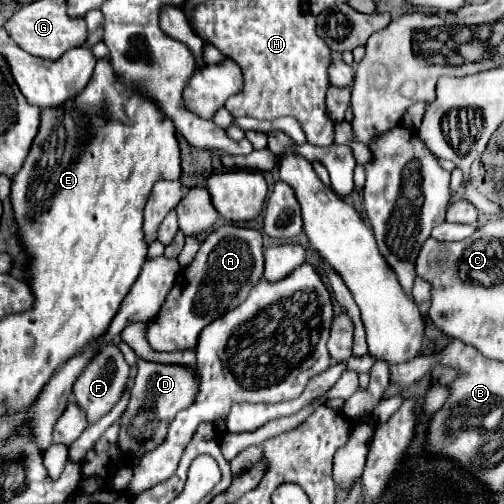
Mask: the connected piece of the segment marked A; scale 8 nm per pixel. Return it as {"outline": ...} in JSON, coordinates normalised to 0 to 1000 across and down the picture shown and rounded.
{"outline":[[[442,444],[395,488],[387,516],[359,536],[315,623],[292,639],[292,679],[312,698],[387,690],[399,655],[427,631],[474,607],[522,548],[522,472],[502,452]]]}

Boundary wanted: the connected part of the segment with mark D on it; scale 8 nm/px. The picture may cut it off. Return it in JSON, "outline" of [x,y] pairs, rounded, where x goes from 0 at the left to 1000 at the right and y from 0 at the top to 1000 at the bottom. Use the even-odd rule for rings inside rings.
{"outline":[[[272,714],[272,746],[260,766],[260,794],[240,829],[236,885],[252,905],[276,909],[304,893],[327,873],[333,847],[359,813],[387,798],[395,778],[395,746],[383,730],[359,722],[312,722],[292,714]]]}

